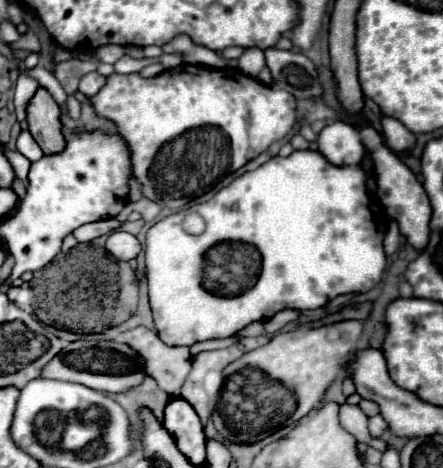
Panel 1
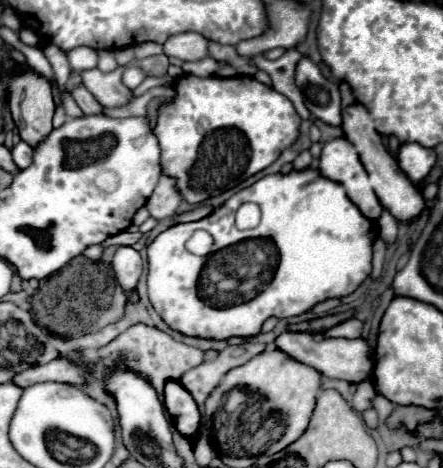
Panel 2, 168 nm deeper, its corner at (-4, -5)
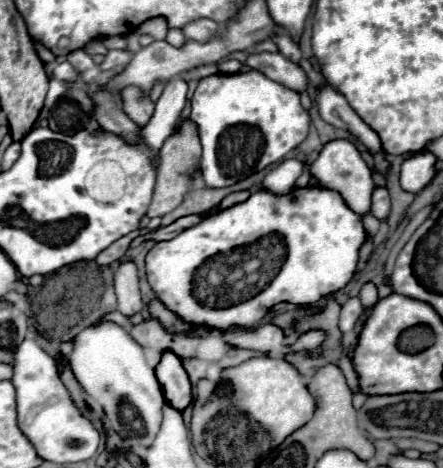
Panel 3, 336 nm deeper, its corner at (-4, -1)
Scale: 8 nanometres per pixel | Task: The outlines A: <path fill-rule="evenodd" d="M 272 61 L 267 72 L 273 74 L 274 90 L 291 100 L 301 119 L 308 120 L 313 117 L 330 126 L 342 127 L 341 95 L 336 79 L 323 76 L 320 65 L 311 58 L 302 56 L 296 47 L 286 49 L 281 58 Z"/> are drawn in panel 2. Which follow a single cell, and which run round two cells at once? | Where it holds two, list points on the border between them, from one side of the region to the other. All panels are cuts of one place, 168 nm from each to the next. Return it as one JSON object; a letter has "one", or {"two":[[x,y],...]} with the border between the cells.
{"A":{"two":[[302,56],[295,64],[293,78],[302,96],[302,102],[312,116]]}}

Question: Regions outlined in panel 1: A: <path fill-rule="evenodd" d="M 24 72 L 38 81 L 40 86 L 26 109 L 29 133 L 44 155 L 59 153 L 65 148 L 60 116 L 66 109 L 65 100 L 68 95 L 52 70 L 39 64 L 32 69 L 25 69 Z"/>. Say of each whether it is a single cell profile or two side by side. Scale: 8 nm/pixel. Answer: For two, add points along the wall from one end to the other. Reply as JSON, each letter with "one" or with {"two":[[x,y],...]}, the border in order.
{"A":{"two":[[40,86],[50,94],[62,111]]}}

